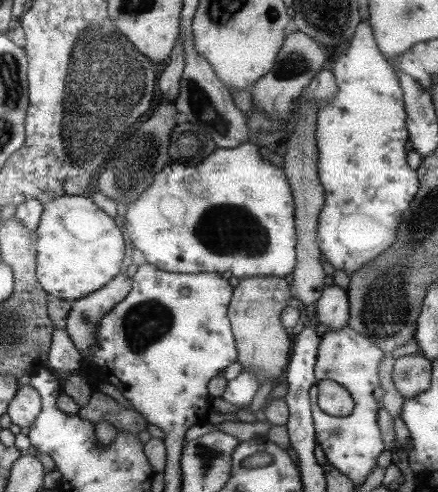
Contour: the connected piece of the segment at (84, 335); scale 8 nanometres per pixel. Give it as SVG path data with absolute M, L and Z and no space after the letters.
M121 273L99 291L71 302L72 310L65 329L77 350L81 352L84 362L93 364L93 359L89 357L89 350L95 342L95 332L99 322L109 310L127 297L132 286L132 278L126 273Z

